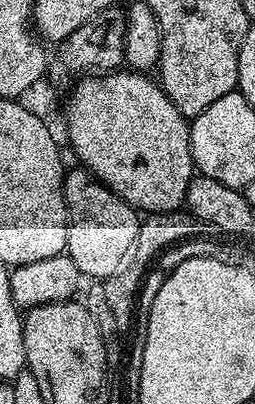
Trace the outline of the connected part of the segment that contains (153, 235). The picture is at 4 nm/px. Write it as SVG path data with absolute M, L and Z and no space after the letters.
M183 209L151 213L140 222L139 232L125 260L125 269L120 269L114 275L102 280L105 289L105 301L109 304L109 313L113 313L116 332L123 333L123 330L130 325L131 314L135 311L135 303L137 307L137 283L131 280L131 275L137 274L138 271L140 273L146 272L149 267L147 262L151 258L152 262L156 256L166 251L168 247L176 246L184 241L194 240L194 235L199 235L202 231L205 231L205 225L199 219L196 219L194 215Z

